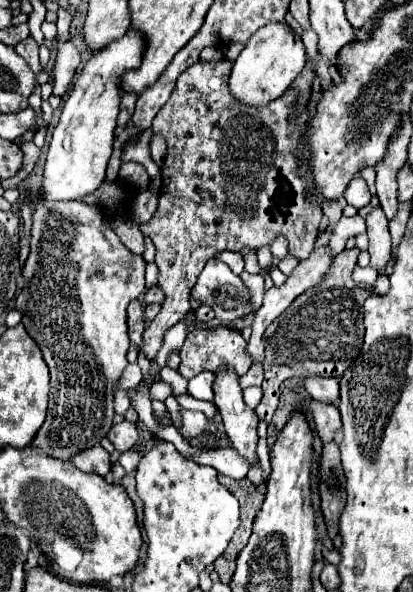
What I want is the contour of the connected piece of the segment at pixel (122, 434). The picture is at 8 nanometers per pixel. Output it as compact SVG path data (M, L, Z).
M124 420L120 424L114 424L112 430L108 432L108 440L120 452L126 452L126 450L134 448L138 444L138 428L136 428L136 422Z

